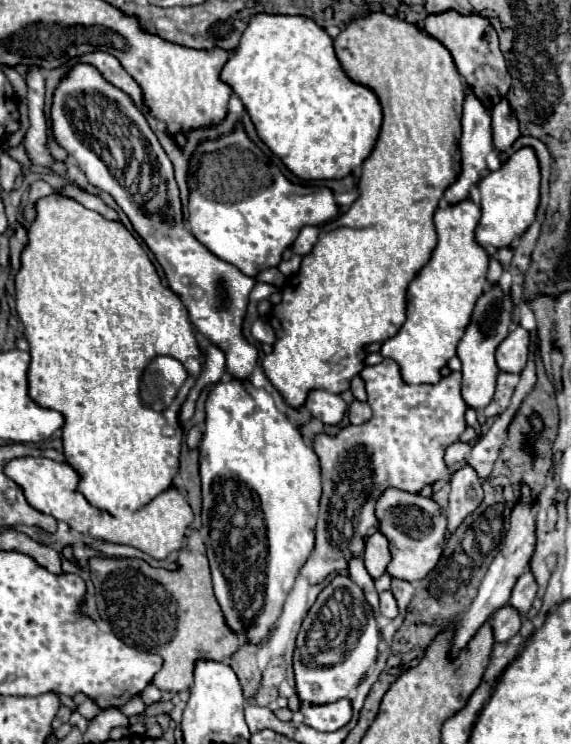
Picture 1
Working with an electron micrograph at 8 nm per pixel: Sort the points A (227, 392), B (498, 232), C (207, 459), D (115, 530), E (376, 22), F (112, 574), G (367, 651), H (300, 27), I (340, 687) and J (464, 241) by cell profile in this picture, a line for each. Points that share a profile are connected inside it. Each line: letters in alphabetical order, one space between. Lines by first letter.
A C
B
D
E
F
G I
H
J

